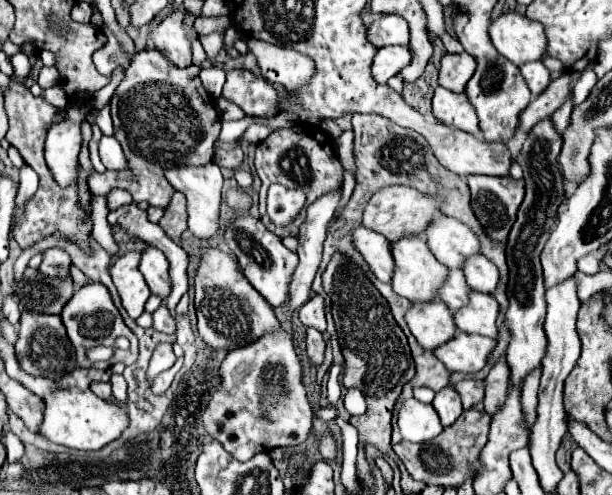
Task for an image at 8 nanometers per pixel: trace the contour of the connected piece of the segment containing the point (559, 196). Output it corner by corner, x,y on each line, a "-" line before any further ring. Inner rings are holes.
551,116
541,120
531,128
527,140
515,158
523,168
525,180
525,200
519,208
517,222
509,232
507,242
507,266
509,266
509,282
507,282
507,298
509,308
505,314
505,324
511,332
511,342
507,348
507,364
511,368
511,382
521,384
523,378
541,364
545,354
547,338
543,332
545,320
545,288
543,288
543,270
541,270
541,252
551,234
551,228
557,220
557,208
565,200
565,182
561,170
557,166
557,156
561,150
561,136
553,126

